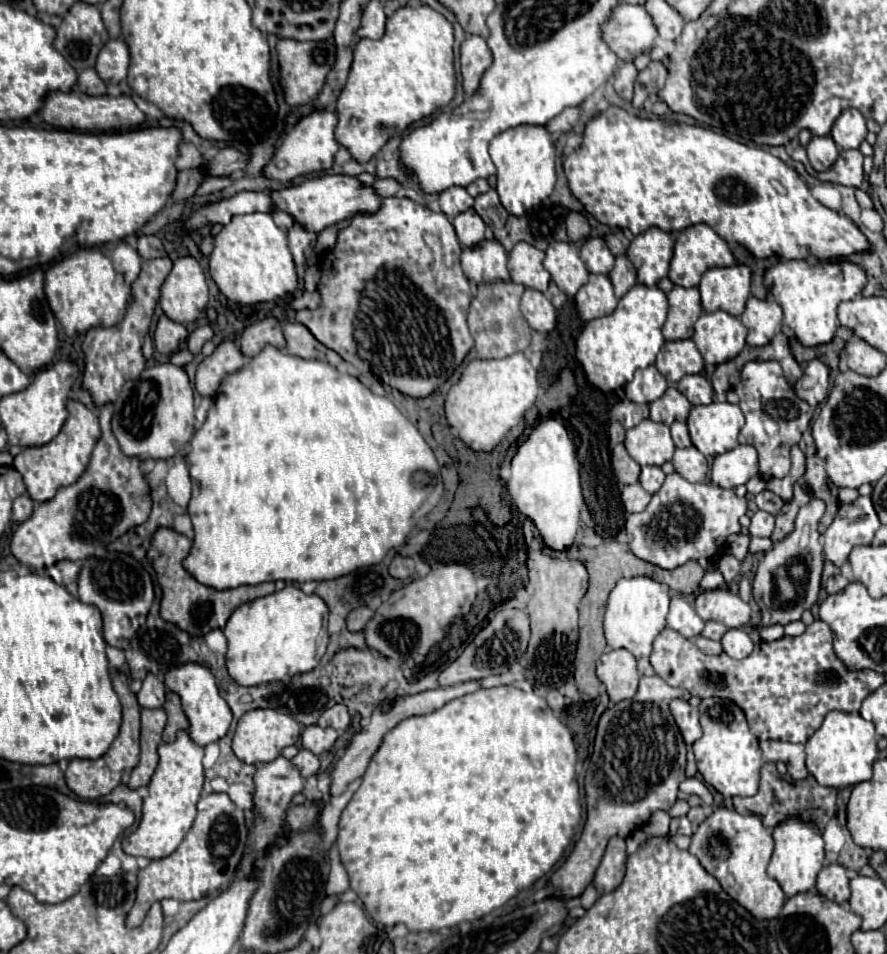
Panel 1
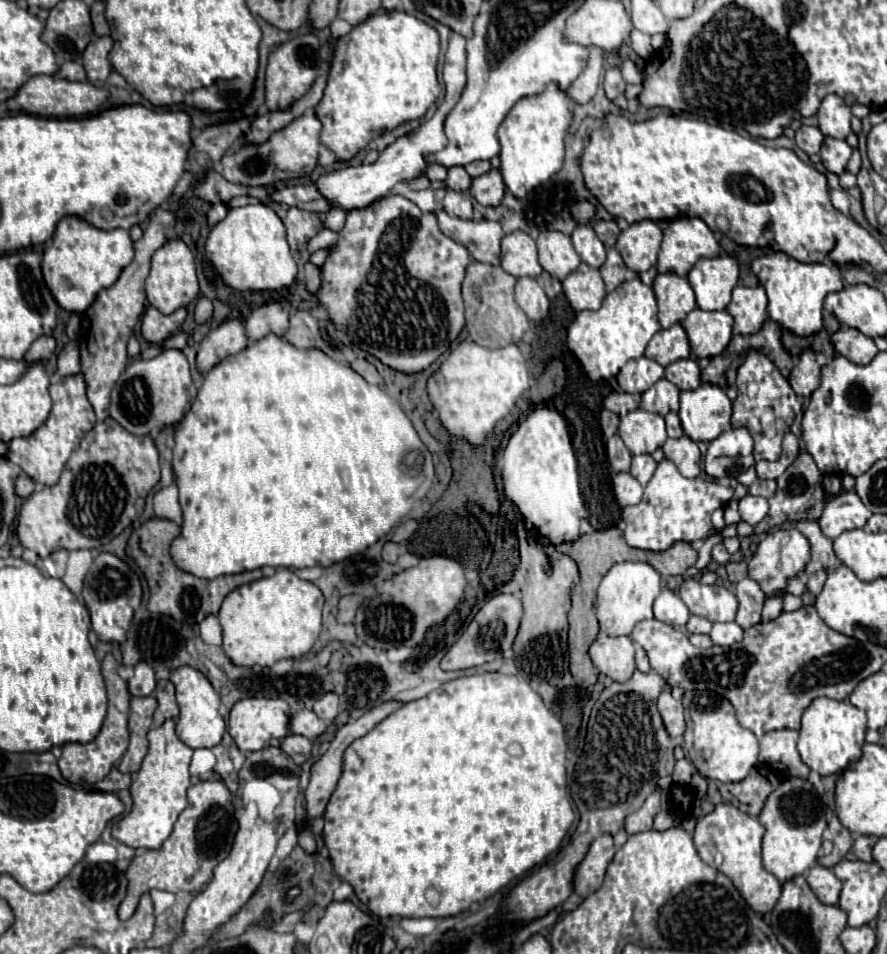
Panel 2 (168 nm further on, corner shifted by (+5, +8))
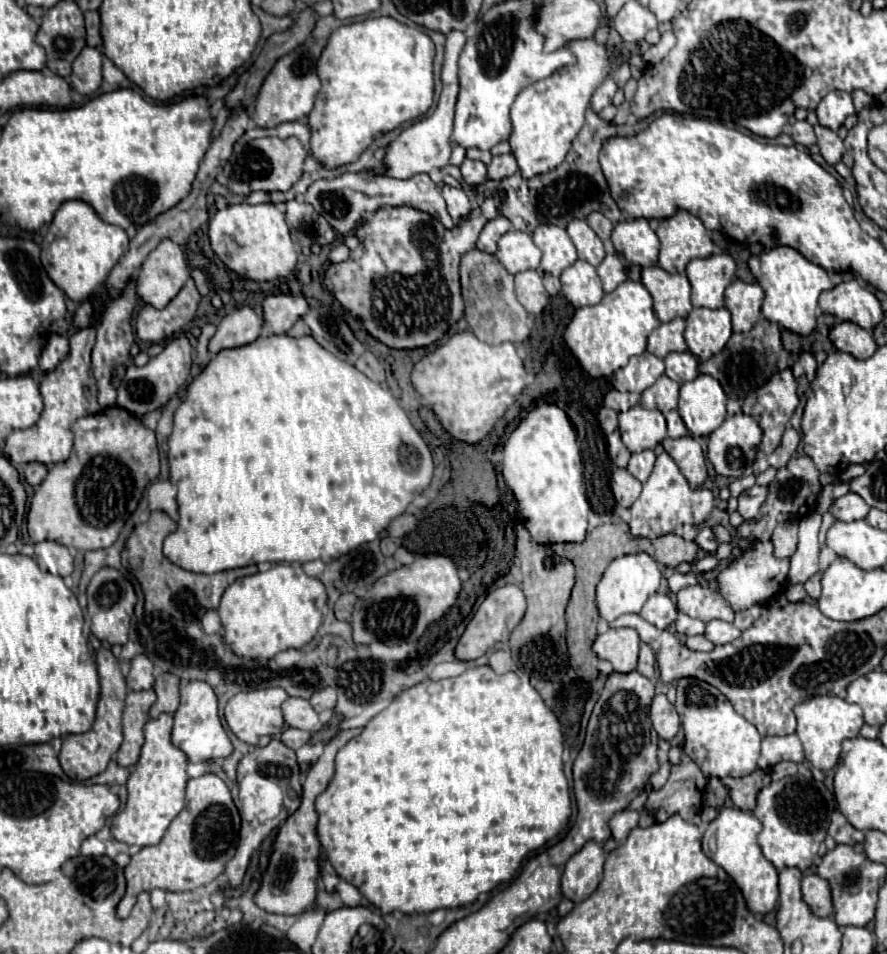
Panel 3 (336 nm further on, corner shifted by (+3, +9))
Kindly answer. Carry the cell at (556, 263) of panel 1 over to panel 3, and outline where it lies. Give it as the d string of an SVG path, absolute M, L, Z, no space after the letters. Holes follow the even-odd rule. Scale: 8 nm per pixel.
M541 224L533 232L533 240L543 252L541 266L539 266L543 272L561 276L561 272L577 260L577 250L565 228Z

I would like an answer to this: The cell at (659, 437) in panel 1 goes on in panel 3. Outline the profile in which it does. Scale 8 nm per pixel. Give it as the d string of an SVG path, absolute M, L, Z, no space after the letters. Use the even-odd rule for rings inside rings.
M633 406L619 414L619 432L629 452L643 452L653 450L667 436L667 424L659 410Z

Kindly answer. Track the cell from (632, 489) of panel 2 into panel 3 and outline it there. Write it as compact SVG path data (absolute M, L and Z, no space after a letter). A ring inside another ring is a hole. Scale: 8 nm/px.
M615 468L611 478L611 490L617 504L629 508L641 496L641 482L635 476L631 476L627 470Z

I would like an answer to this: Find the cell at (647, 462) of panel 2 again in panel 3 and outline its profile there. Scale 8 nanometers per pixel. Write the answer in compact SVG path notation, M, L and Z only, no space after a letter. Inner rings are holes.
M645 450L645 452L639 452L639 454L633 454L633 456L631 456L627 470L629 470L639 482L645 482L645 480L651 476L653 466L655 466L655 454L653 454L653 450Z

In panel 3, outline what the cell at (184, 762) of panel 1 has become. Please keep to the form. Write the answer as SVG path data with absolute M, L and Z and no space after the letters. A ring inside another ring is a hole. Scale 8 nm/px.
M163 714L157 720L149 720L143 728L145 744L141 748L135 772L127 780L129 800L123 812L111 820L111 834L115 840L137 846L159 844L171 820L185 808L185 786L187 786L187 756L171 742L173 714Z

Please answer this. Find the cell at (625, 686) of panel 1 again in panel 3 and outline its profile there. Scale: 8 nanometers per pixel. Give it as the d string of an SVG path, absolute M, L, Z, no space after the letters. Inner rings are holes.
M611 628L605 634L599 634L593 652L613 664L615 672L627 674L633 672L637 666L639 654L639 636L633 628Z

